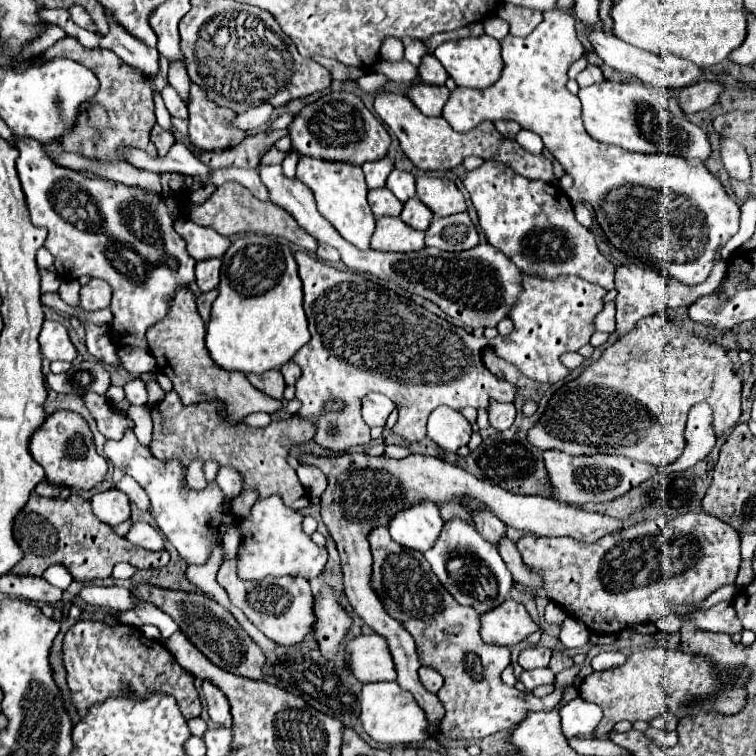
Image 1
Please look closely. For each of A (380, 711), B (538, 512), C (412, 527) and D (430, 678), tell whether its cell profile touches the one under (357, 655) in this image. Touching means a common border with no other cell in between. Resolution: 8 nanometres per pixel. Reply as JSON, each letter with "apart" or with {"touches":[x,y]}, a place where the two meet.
{"A":{"touches":[379,681]},"B":{"touches":[389,651]},"C":"apart","D":"apart"}

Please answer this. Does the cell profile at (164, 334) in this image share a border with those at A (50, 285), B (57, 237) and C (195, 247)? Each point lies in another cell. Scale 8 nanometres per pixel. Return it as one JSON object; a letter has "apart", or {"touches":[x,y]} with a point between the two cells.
{"A":"apart","B":{"touches":[163,318]},"C":"apart"}

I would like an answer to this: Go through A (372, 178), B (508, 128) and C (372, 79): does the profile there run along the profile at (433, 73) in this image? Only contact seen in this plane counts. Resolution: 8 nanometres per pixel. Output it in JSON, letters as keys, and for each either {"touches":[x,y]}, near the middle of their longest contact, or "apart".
{"A":"apart","B":"apart","C":"apart"}

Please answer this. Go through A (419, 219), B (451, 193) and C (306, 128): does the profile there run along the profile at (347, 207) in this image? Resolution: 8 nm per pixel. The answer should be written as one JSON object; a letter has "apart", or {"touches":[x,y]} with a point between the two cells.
{"A":"apart","B":"apart","C":{"touches":[329,160]}}

